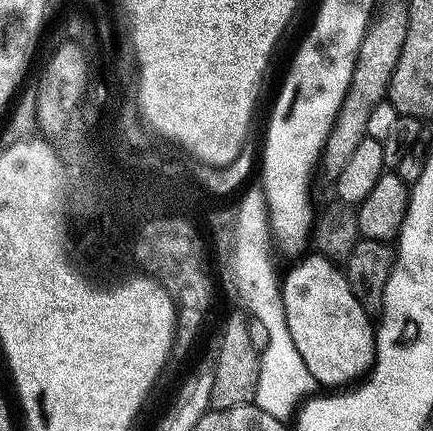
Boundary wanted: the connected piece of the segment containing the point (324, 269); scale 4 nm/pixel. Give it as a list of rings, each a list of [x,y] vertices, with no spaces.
[[[320,256],[285,277],[286,318],[294,344],[317,385],[324,390],[344,390],[363,381],[376,365],[377,325],[374,320],[372,324],[363,302],[356,297],[353,281],[332,260]]]

